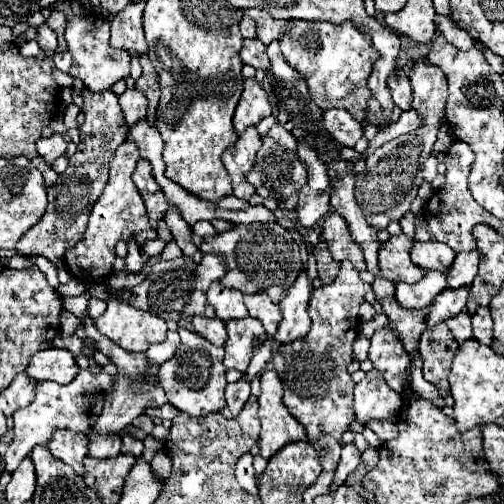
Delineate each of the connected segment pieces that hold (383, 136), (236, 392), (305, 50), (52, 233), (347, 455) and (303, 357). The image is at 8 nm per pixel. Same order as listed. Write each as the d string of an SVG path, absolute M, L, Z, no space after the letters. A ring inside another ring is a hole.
M414 108L402 112L402 116L400 116L400 120L398 120L396 124L390 124L390 126L386 126L386 128L380 128L378 136L376 136L374 142L368 146L368 152L366 152L364 156L370 156L370 154L372 154L378 146L382 146L384 142L394 140L394 138L398 138L398 136L404 136L404 134L416 130L418 126L420 126L420 116L416 114Z
M240 378L238 382L232 382L226 386L226 406L220 412L224 418L236 418L240 410L244 408L244 402L250 398L250 382Z
M296 20L288 34L280 38L280 48L286 62L302 74L302 78L308 84L312 100L322 110L344 108L358 122L364 120L368 100L372 98L372 92L368 90L368 78L380 54L376 54L376 48L372 46L370 38L356 30L352 22L334 26L330 22ZM314 32L318 36L318 42L314 42Z
M84 90L82 100L84 100L82 112L86 114L86 120L80 126L82 142L78 144L76 154L70 158L66 172L58 178L58 182L54 186L48 188L48 208L46 208L44 216L16 244L16 252L20 256L26 256L26 258L44 256L56 268L64 266L64 254L70 248L74 248L74 244L80 242L80 238L84 236L92 206L108 182L110 158L114 156L116 148L126 140L124 118L120 114L118 96L114 92L106 90L106 92L94 94L90 90Z
M346 444L342 448L342 458L340 458L340 464L338 464L336 472L334 472L334 480L332 480L330 490L336 490L338 486L342 486L346 482L348 474L354 472L358 464L360 464L360 452L358 452L358 448L354 444Z
M344 260L338 278L332 284L312 290L308 302L312 330L308 336L286 346L276 346L274 350L272 364L284 384L284 406L306 428L308 442L316 442L324 434L340 440L354 420L354 380L346 366L352 362L352 344L360 326L358 308L368 290L372 290L372 286L364 284L352 264Z

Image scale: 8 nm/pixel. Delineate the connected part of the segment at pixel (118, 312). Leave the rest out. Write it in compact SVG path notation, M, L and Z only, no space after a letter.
M120 294L120 300L108 300L106 312L94 322L96 328L114 344L128 352L146 352L150 344L164 342L166 322L150 312L142 312L126 304L130 294Z

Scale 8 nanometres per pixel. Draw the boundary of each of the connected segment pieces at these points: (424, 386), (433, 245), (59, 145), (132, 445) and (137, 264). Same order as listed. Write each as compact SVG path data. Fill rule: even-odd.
M416 356L412 361L412 390L420 392L426 400L430 400L430 402L434 402L438 408L442 408L442 406L444 406L444 398L438 394L438 390L436 390L430 382L424 379L422 366L422 358Z
M414 242L410 254L416 266L438 272L448 270L456 258L456 252L442 242Z
M52 134L52 136L40 138L36 142L36 148L38 148L38 156L42 156L44 162L52 166L56 162L56 158L66 152L66 142L64 142L62 134Z
M124 432L124 434L122 434L122 452L124 452L124 454L132 454L132 456L138 458L138 456L142 454L142 450L144 450L142 440L134 438L130 432Z
M128 242L128 268L130 268L130 274L142 274L144 266L146 266L146 260L142 258L138 246Z

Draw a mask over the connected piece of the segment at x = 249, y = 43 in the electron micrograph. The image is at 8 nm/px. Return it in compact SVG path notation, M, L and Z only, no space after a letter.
M244 40L244 46L242 46L242 52L240 52L244 64L248 66L254 66L256 70L268 70L270 68L270 62L268 62L268 56L266 56L266 46L260 42L260 40Z

